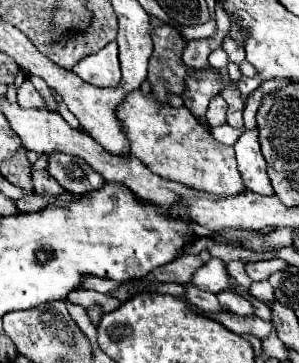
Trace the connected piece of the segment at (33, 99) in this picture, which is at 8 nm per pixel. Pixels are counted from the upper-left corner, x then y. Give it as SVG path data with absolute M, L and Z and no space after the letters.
M25 80L17 90L17 104L21 104L21 108L45 108L43 98L39 96L39 92L33 88L29 80Z

